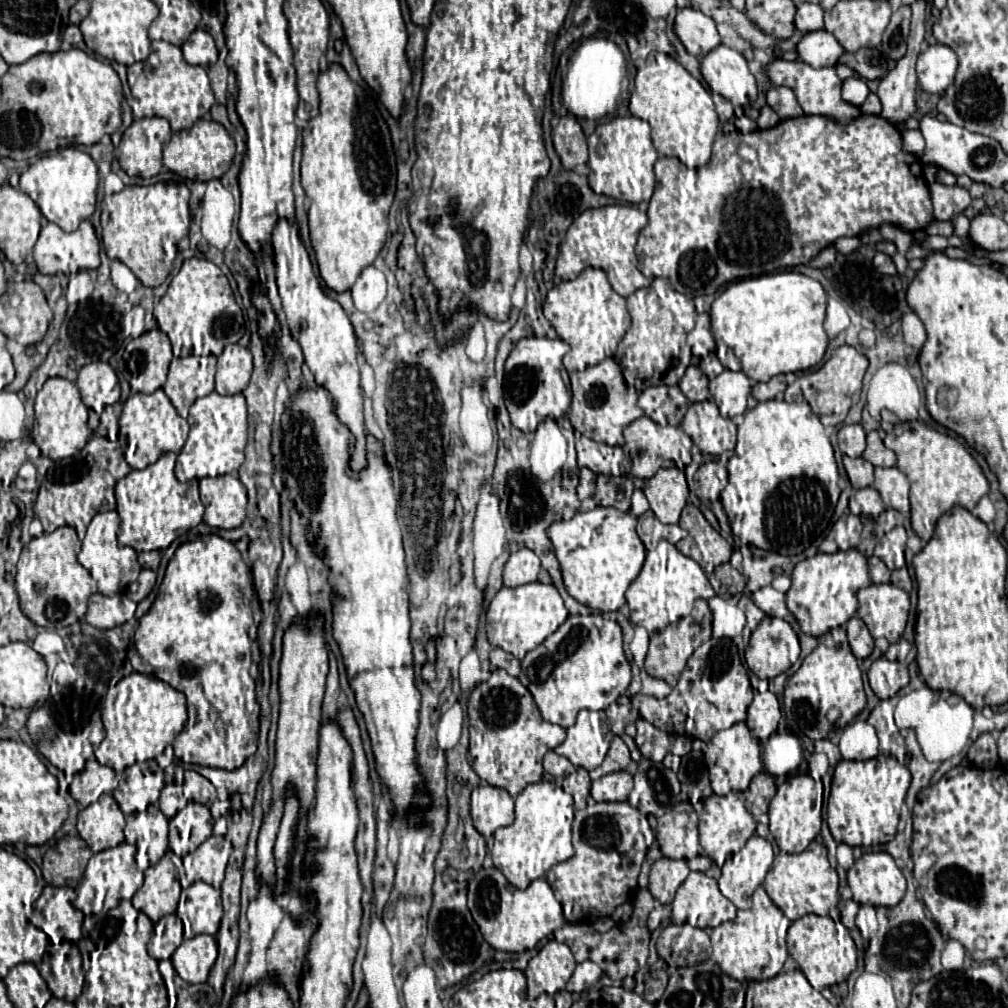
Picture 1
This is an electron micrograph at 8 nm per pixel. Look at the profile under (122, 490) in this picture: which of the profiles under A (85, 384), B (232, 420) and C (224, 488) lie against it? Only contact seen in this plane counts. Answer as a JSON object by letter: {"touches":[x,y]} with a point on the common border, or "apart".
{"A":"apart","B":{"touches":[175,474]},"C":{"touches":[201,501]}}

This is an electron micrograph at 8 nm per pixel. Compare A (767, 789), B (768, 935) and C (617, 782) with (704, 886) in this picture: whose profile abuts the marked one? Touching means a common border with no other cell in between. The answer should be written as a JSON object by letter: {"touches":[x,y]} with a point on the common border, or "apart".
{"A":"apart","B":{"touches":[725,921]},"C":"apart"}

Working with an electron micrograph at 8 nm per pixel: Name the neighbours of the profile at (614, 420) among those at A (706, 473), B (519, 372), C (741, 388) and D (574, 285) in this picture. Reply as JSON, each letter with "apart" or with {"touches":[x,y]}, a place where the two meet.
{"A":"apart","B":{"touches":[570,394]},"C":"apart","D":{"touches":[590,365]}}

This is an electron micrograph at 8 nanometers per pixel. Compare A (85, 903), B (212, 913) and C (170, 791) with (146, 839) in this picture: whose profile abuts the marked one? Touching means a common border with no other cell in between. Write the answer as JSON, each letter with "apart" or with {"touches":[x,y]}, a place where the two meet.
{"A":{"touches":[134,856]},"B":"apart","C":{"touches":[162,812]}}

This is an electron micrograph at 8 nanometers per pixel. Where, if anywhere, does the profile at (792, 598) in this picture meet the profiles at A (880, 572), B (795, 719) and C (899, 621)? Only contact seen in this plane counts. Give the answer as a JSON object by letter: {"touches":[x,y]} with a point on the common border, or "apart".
{"A":{"touches":[869,571]},"B":{"touches":[831,629]},"C":{"touches":[857,598]}}

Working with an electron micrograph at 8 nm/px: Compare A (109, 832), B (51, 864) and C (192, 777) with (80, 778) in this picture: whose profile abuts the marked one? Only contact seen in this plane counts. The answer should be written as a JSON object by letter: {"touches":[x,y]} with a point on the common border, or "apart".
{"A":{"touches":[99,798]},"B":"apart","C":"apart"}

